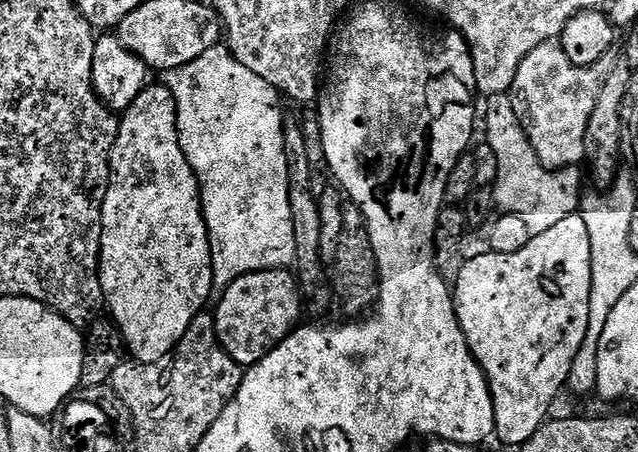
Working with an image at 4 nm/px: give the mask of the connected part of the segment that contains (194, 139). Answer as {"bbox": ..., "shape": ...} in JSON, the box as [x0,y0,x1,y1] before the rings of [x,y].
{"bbox":[164,45,296,300],"shape":[[[221,45],[214,46],[204,56],[192,60],[192,64],[184,64],[180,68],[169,71],[165,75],[164,85],[170,90],[176,102],[178,113],[178,135],[180,136],[180,148],[192,168],[192,172],[198,181],[198,188],[202,191],[202,215],[208,228],[210,237],[210,251],[212,252],[212,272],[214,273],[214,287],[210,293],[211,299],[217,300],[222,297],[230,285],[240,276],[260,272],[261,270],[281,270],[294,266],[294,253],[296,252],[296,240],[292,232],[292,204],[290,203],[290,185],[288,184],[288,160],[286,159],[286,148],[288,138],[282,135],[282,106],[280,95],[277,90],[268,84],[268,80],[260,80],[256,72],[248,72],[240,60],[236,60],[229,49]]]}

